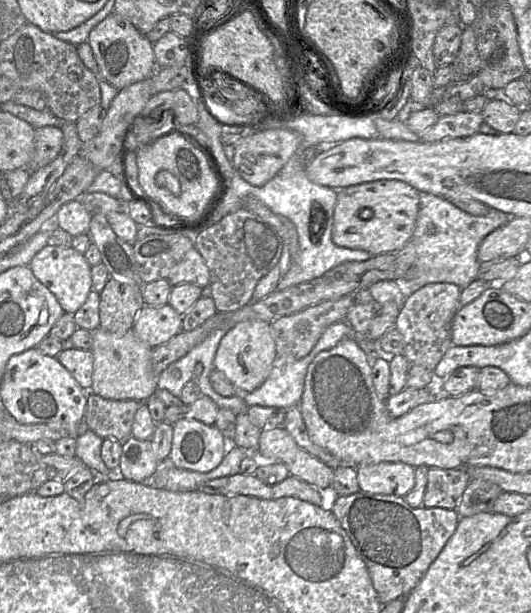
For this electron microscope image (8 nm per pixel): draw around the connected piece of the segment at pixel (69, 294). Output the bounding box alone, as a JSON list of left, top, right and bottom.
[31,244,92,314]

